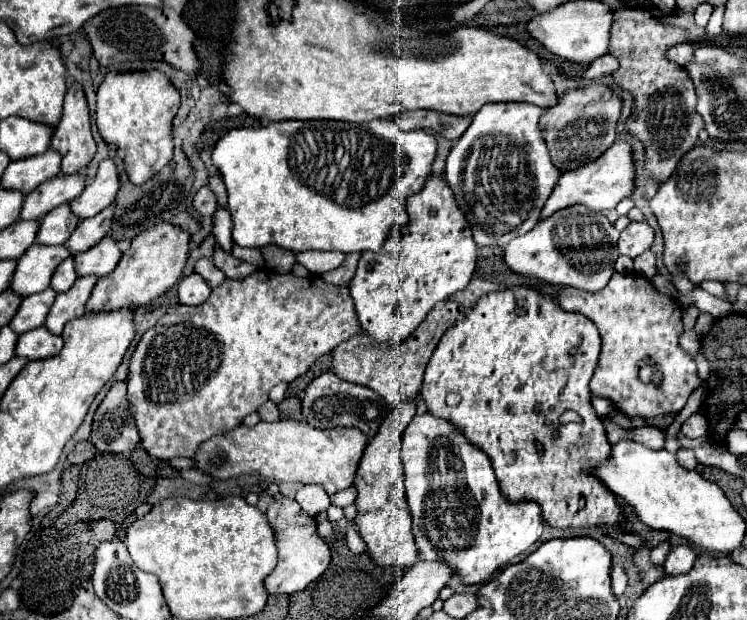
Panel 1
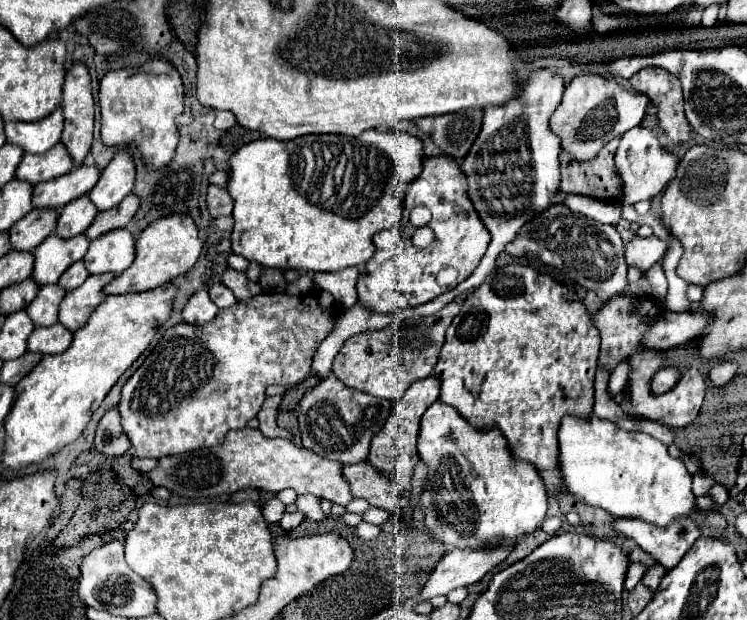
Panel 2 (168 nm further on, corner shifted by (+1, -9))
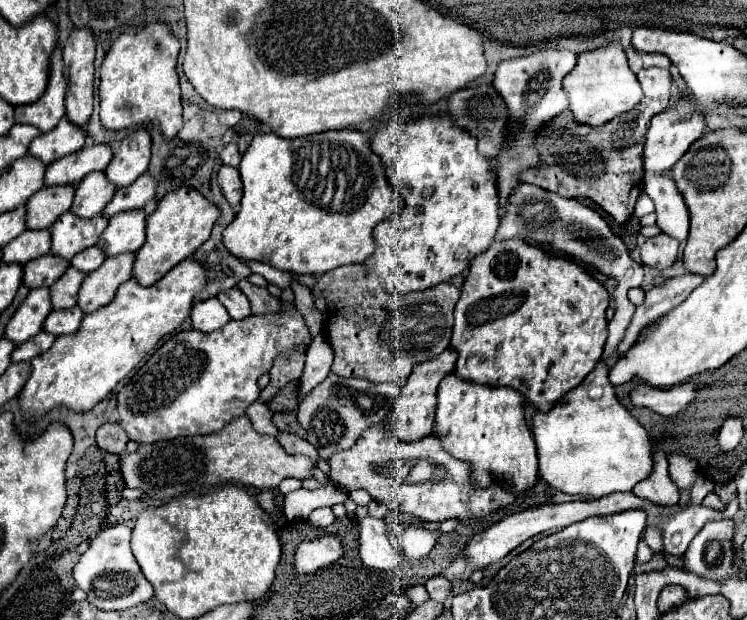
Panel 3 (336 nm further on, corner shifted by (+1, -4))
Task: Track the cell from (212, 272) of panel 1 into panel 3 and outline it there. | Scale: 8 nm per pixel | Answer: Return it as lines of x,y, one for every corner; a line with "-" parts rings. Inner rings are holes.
238,288
232,290
224,290
218,294
218,300
226,306
228,314
234,320
244,320
246,316
250,316
250,300
244,296
244,292
240,292

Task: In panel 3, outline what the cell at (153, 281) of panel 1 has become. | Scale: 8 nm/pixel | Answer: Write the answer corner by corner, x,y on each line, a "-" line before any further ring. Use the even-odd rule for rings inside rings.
176,188
176,192
164,196
156,210
146,218
146,242
136,254
136,280
142,286
156,284
170,268
194,254
210,238
218,216
220,210
216,204
208,202
200,192
194,192
194,188

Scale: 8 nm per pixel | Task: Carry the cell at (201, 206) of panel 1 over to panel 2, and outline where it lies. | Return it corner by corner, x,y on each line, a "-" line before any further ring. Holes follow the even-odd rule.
210,185
208,188
208,213
216,219
232,213
232,199
226,188

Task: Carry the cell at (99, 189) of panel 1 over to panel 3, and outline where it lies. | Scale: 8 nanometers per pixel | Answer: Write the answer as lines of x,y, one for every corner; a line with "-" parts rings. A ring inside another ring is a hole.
138,128
136,132
128,134
122,140
120,150
108,164
106,168
108,180
114,182
118,188
132,184
140,174
148,170
150,154
152,154
152,136
146,128

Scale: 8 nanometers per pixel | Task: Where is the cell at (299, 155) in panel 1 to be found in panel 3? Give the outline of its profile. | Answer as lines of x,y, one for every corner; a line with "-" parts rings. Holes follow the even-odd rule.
328,130
328,132
320,132
314,138
310,136
302,136
302,138
282,138
274,132
268,134
260,134
252,140
252,144
248,146
242,162
240,162
240,176
244,182
244,196
242,196
242,204
240,204
240,212
236,214
236,218
232,220
230,226
226,226
224,230
224,246
228,248
228,252
240,260
256,260
256,262
264,262
270,264
278,270
286,270
290,274
314,274
320,276
328,270
334,270
336,266
344,266
344,264
358,264
364,262
366,258
372,256
376,242
372,236
372,230
378,222
390,218
392,214
396,214
398,210
402,210
402,196
392,188
392,184
386,178
386,172
382,168
380,158
370,150
368,138
366,134
358,132
358,130

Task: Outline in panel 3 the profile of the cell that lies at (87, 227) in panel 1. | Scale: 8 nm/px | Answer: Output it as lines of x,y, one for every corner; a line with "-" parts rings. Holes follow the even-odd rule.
144,172
144,176
140,176
136,180
136,184
130,184
128,188
118,188
114,198
108,202
108,206
104,208
104,216
110,218
118,212
124,210
134,210
134,208
144,208
146,202
150,202
156,194
156,180
152,180
152,176
148,176
148,172

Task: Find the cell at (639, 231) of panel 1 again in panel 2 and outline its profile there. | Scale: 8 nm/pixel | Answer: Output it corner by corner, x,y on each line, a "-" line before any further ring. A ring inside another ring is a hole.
634,235
630,243
626,243
626,263
630,267
638,267
640,271
646,271
654,263
662,259
666,251
666,243
660,241
656,235
650,237
638,237

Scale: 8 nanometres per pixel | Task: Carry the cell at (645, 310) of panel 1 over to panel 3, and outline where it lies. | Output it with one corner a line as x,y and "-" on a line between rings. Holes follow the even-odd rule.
636,384
632,390
632,402
636,406
646,406
662,416
676,416
680,414
696,394
696,384
684,384
684,388
670,388
658,390
646,384

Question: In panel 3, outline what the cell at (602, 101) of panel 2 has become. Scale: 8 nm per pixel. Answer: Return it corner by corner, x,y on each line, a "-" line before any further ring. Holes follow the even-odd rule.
618,40
608,46
586,50
578,56
574,70
564,78
564,92
570,102
570,110
580,124
590,124
594,128
610,122
614,116
632,110
640,98
642,88
636,74
630,70
626,52

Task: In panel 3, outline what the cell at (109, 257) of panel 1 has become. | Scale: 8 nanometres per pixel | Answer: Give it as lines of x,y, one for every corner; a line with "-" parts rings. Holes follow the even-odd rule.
142,208
136,212
122,212
110,218
108,228
102,232
98,246
106,256
122,252
138,252
146,240
146,214

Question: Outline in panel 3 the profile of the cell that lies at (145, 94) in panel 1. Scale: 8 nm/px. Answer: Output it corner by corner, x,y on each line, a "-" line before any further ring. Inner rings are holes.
152,20
144,28
122,32
100,68
100,120
108,130
140,126
140,122
158,122
166,140
172,140
182,128
180,84
176,74
176,58
180,52
178,38
170,28

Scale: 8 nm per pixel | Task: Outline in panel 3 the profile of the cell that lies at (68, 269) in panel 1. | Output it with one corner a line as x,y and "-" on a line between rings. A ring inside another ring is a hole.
92,246
92,248
86,248
84,252
76,254
76,256
72,258
72,266
78,268
78,270
82,270
82,272
86,272
86,274
90,274
92,270
100,268
104,260
106,260
104,250
98,248
98,246

